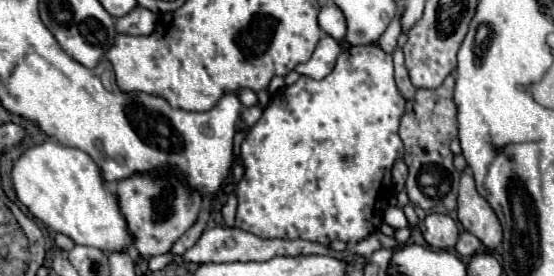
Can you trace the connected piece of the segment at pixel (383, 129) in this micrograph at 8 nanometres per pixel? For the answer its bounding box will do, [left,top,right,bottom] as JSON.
[235,45,405,245]

